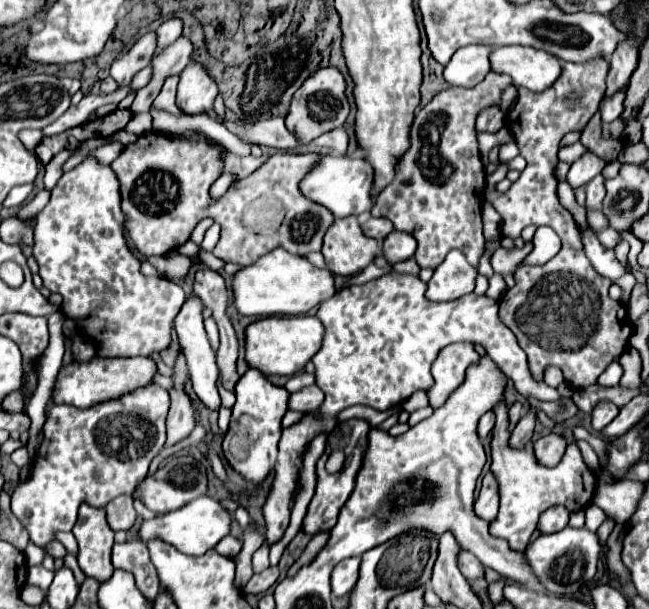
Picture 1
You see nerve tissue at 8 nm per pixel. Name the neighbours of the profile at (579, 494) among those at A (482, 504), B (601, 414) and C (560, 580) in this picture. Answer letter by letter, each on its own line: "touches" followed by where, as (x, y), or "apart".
A: touches (499, 494)
B: apart
C: touches (528, 544)

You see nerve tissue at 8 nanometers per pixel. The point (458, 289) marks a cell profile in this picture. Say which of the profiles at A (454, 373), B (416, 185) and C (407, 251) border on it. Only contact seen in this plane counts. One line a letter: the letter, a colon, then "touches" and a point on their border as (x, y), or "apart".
A: apart
B: touches (459, 252)
C: apart

